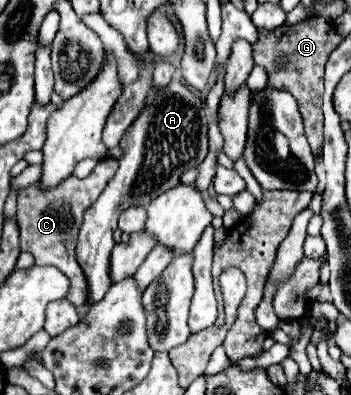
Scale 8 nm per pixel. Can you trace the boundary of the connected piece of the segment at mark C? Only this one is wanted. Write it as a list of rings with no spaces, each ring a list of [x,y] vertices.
[[[106,156],[96,164],[92,174],[82,180],[76,176],[68,176],[66,180],[62,180],[58,186],[54,186],[50,190],[42,190],[40,184],[36,182],[18,194],[16,218],[18,218],[18,226],[20,226],[20,248],[34,256],[36,266],[56,266],[62,274],[68,276],[70,290],[66,294],[66,300],[70,300],[78,310],[86,308],[88,286],[86,286],[84,274],[80,272],[80,266],[74,258],[76,236],[78,236],[78,230],[82,224],[84,210],[96,202],[100,192],[106,188],[108,180],[116,174],[116,164],[118,164],[118,160]]]

